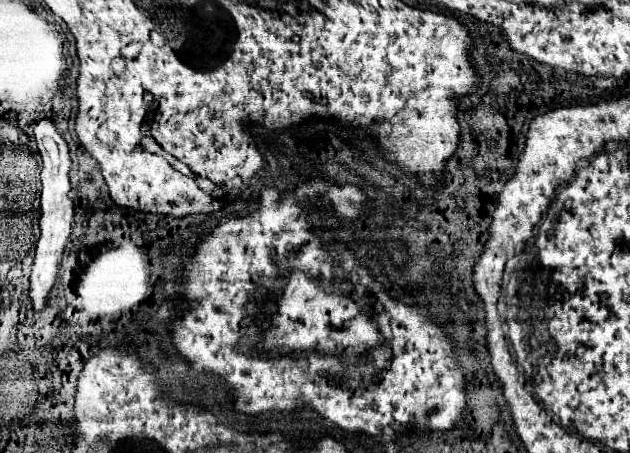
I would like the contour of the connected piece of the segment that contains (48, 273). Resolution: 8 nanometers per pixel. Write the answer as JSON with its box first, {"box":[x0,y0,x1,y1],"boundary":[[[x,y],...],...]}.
{"box":[31,118,75,312],"boundary":[[[53,118],[39,120],[33,130],[35,130],[35,140],[41,142],[37,146],[39,146],[39,152],[43,158],[43,172],[41,172],[43,190],[41,190],[41,222],[39,222],[41,238],[37,242],[37,254],[35,254],[35,264],[33,264],[33,272],[31,272],[31,300],[33,300],[35,312],[39,312],[41,308],[45,308],[49,290],[57,278],[57,268],[63,258],[63,250],[69,240],[69,234],[71,234],[75,204],[69,198],[69,190],[71,190],[69,170],[73,166],[69,142],[63,138],[63,134],[59,132]]]}

